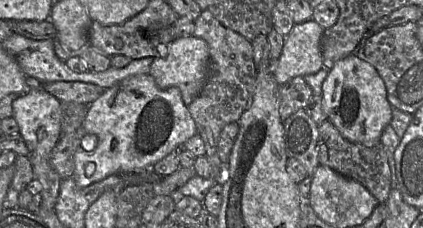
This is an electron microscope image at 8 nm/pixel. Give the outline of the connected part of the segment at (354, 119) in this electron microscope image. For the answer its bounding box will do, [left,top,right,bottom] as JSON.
[322,53,393,146]

